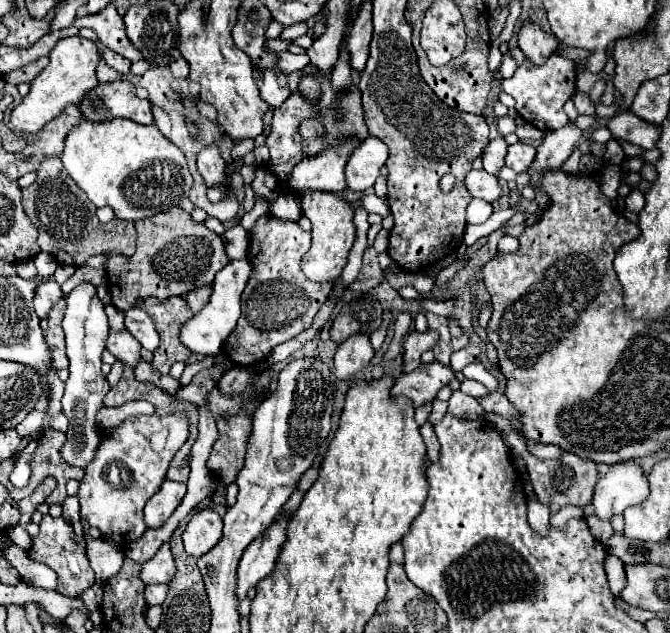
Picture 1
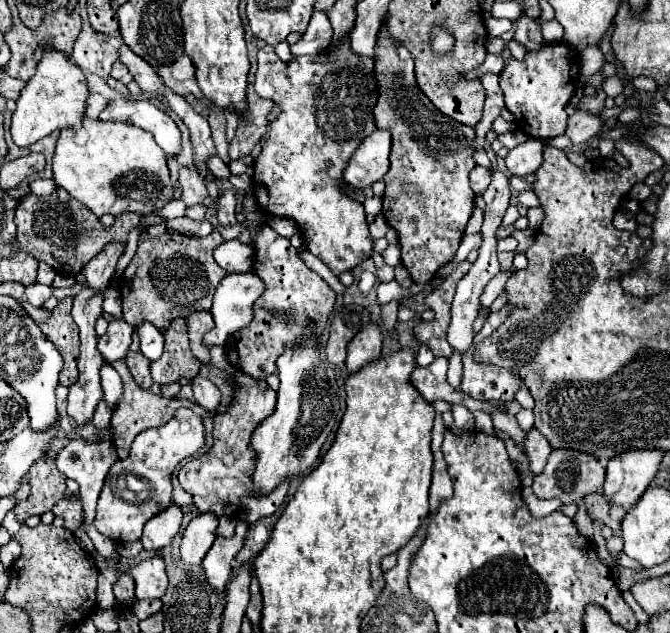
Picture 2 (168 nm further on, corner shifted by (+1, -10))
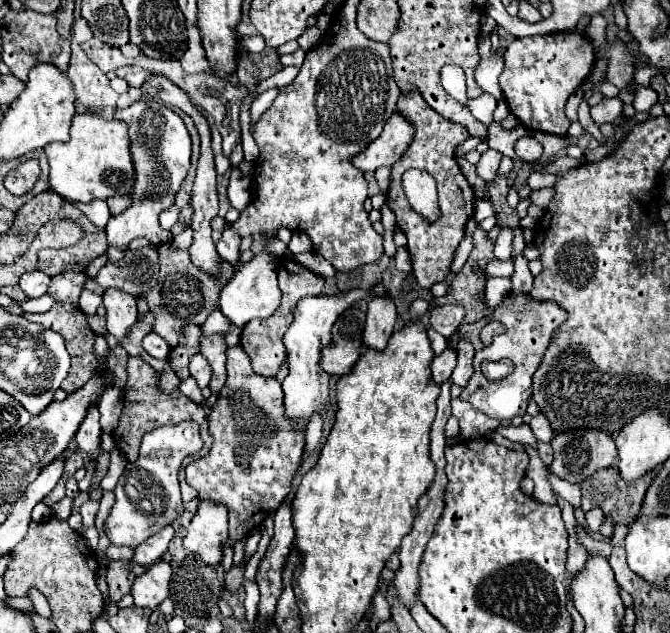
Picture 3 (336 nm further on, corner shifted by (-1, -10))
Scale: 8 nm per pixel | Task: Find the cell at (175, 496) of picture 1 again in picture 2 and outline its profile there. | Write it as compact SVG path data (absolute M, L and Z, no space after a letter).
M176 503L166 511L158 513L156 517L152 517L142 533L144 551L160 551L166 545L170 545L170 541L180 529L180 521L182 521L182 509Z

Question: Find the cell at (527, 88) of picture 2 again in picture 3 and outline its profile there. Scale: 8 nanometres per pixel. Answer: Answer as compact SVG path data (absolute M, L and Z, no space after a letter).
M572 31L522 37L508 45L504 59L506 63L504 73L500 75L500 87L518 121L530 131L566 135L570 121L564 115L564 105L578 85L590 75L596 61L590 41Z

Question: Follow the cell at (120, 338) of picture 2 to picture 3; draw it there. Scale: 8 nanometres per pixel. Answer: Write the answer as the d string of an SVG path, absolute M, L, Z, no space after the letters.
M106 291L104 295L104 307L106 307L106 329L110 335L114 335L118 341L122 341L130 327L136 323L136 297L124 293L124 291Z

